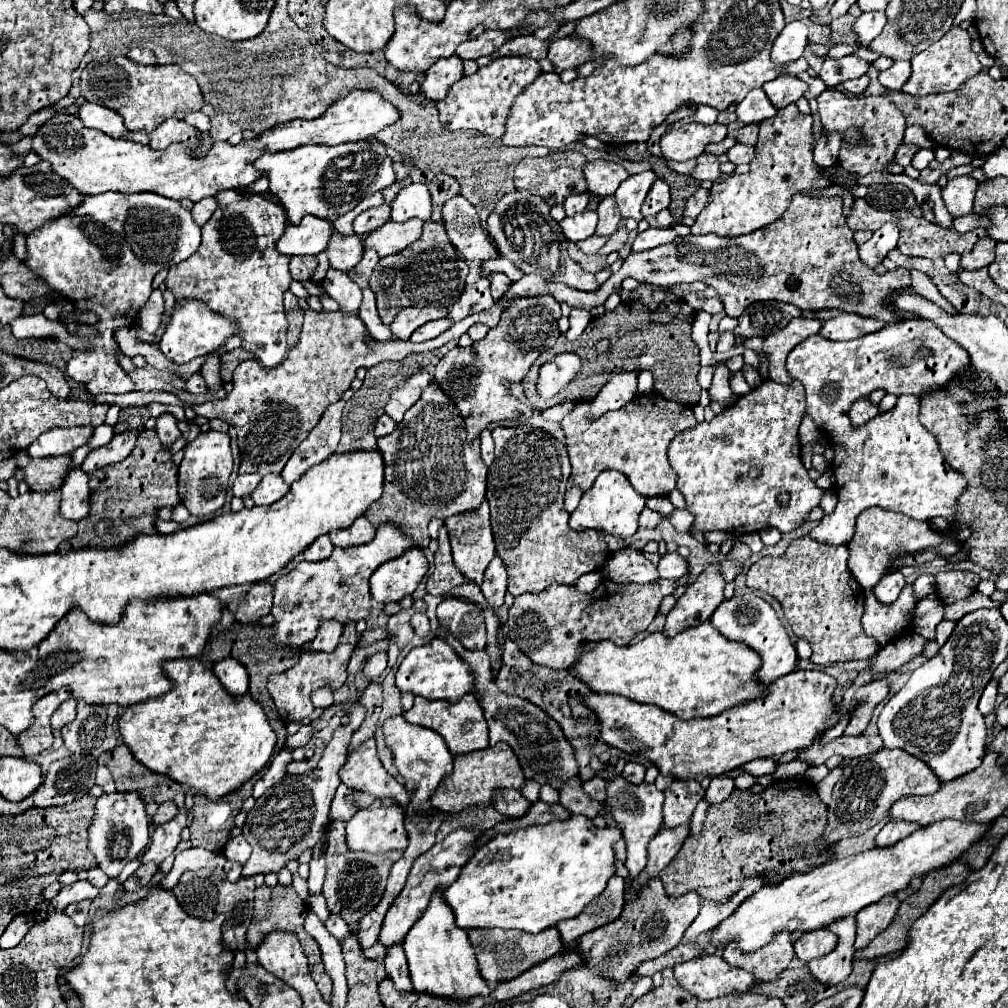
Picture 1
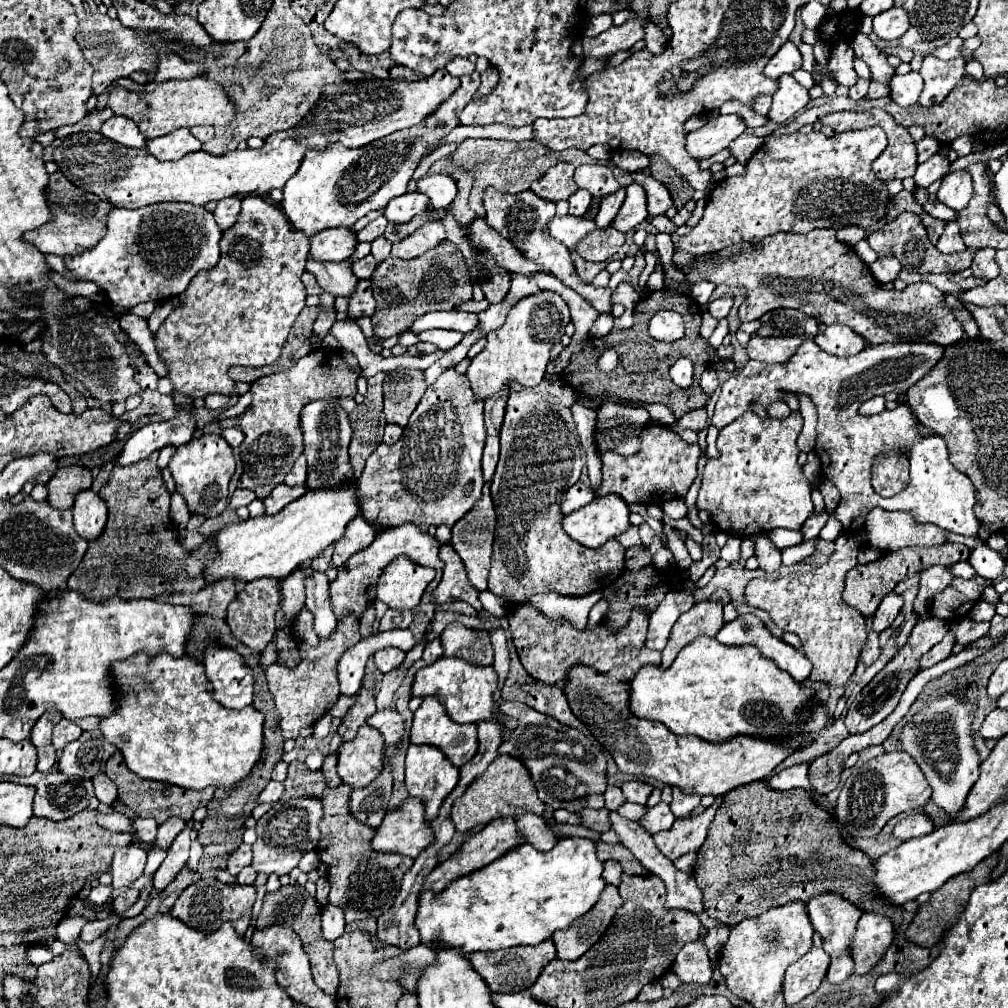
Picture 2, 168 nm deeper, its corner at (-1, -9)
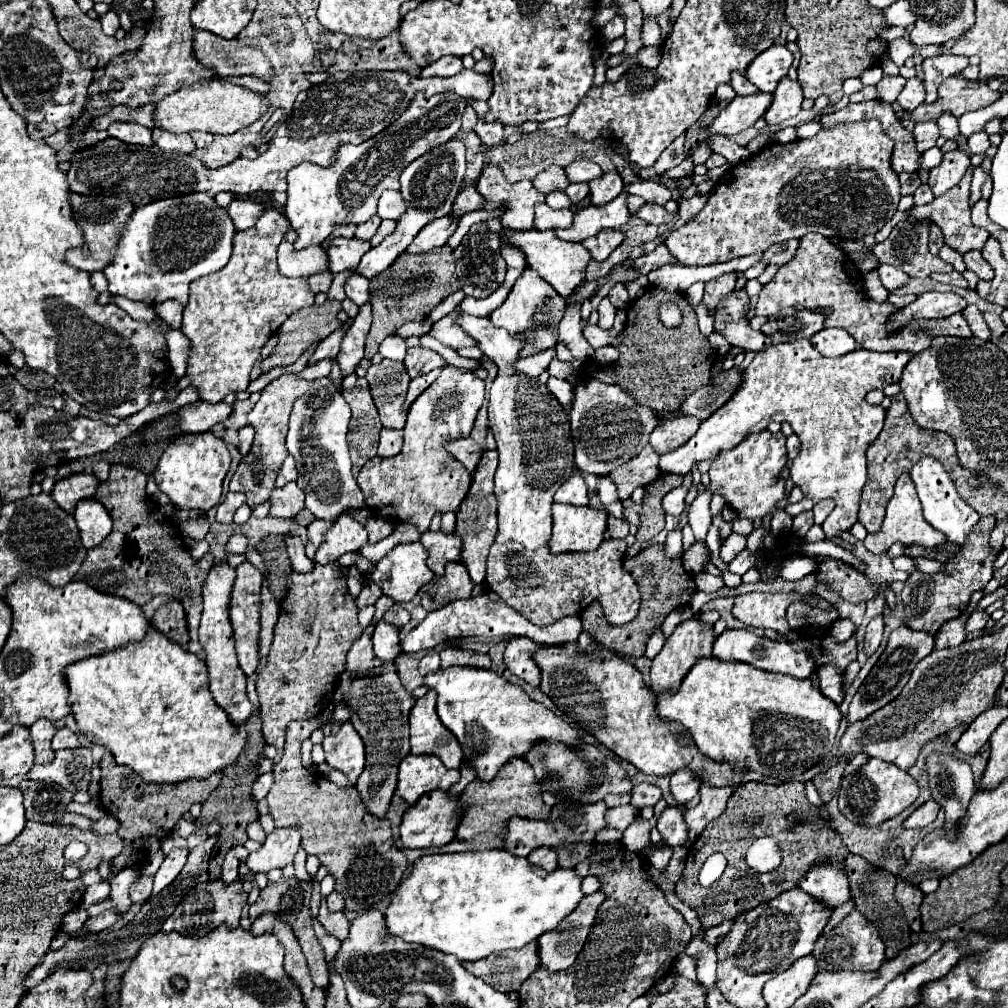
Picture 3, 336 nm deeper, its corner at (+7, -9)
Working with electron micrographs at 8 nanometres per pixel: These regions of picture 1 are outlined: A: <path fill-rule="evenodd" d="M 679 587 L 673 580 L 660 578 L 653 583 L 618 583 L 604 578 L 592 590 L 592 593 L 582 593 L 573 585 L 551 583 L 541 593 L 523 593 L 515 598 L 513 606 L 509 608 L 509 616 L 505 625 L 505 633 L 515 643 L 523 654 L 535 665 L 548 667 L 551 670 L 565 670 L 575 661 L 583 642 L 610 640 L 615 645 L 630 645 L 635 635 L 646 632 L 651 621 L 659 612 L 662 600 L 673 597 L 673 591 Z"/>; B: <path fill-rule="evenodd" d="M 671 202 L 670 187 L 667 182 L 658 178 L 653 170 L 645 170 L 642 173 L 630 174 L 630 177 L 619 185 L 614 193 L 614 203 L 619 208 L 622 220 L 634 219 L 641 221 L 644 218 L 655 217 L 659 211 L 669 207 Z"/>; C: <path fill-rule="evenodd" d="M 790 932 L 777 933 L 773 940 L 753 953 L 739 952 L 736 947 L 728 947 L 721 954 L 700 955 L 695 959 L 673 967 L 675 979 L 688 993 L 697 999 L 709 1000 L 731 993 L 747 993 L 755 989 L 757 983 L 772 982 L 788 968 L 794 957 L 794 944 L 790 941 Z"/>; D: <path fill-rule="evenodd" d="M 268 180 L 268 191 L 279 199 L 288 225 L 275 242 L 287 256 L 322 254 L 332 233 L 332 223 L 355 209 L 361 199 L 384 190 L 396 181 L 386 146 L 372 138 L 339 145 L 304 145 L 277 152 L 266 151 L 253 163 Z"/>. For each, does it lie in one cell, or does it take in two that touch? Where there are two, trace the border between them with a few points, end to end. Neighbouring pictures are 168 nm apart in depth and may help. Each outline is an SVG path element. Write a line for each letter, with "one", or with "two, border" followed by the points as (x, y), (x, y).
A: one
B: two, border (657, 177), (646, 192), (641, 203), (640, 213), (643, 218)
C: two, border (720, 955), (733, 966), (739, 966), (747, 970), (757, 982)
D: two, border (289, 223), (298, 223), (305, 214), (319, 216), (331, 223)

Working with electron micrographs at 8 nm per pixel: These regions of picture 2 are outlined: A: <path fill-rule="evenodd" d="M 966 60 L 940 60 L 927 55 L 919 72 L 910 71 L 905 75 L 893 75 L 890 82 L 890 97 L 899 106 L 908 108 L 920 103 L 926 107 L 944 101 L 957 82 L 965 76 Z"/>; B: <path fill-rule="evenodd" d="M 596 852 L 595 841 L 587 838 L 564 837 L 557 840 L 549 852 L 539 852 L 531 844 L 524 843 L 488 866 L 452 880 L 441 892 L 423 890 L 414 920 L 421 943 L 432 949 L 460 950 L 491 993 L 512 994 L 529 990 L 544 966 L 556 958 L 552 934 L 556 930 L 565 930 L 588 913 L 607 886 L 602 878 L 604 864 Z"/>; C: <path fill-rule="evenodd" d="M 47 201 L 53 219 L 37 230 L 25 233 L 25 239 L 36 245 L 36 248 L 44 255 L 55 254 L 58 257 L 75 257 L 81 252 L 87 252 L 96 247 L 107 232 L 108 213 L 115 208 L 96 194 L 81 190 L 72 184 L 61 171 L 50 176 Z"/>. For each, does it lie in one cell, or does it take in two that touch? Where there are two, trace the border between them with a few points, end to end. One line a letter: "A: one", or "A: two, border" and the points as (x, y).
A: two, border (919, 72), (923, 81), (923, 87), (918, 98), (919, 102)
B: two, border (550, 939), (544, 939), (533, 945), (500, 948), (493, 952), (472, 952), (467, 957)
C: one

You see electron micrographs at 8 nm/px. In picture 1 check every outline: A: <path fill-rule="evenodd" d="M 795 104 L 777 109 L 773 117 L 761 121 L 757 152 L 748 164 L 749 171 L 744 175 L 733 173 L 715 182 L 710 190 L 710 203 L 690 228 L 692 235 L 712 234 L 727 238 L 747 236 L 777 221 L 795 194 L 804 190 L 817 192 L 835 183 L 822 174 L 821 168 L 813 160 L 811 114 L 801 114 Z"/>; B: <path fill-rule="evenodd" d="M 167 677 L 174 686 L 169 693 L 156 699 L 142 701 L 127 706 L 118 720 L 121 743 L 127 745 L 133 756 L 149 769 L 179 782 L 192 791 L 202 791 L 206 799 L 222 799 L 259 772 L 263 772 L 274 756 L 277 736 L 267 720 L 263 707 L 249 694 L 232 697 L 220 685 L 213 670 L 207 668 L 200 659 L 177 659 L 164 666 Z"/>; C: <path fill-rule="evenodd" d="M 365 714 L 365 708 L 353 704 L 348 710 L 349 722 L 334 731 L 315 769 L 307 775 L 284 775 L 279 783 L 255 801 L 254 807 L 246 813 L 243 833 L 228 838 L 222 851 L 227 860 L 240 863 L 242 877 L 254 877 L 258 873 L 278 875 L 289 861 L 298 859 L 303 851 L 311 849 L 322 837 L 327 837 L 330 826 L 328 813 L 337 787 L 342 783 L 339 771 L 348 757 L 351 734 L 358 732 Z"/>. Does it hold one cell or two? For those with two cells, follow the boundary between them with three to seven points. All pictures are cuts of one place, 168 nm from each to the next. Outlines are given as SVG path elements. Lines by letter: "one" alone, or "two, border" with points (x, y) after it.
A: one
B: one
C: two, border (242, 833), (251, 848), (250, 855), (242, 866)

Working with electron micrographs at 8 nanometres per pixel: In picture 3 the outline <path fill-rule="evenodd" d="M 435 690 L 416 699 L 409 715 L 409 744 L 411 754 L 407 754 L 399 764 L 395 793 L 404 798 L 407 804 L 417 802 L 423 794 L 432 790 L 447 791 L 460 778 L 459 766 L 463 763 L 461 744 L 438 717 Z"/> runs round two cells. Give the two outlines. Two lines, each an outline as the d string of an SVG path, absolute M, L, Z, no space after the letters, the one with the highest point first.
M435 690L416 699L409 715L410 752L414 755L428 754L440 758L448 769L459 769L463 763L461 744L438 717Z
M411 753L400 761L395 793L411 805L432 790L449 790L459 778L459 769L448 769L437 756Z

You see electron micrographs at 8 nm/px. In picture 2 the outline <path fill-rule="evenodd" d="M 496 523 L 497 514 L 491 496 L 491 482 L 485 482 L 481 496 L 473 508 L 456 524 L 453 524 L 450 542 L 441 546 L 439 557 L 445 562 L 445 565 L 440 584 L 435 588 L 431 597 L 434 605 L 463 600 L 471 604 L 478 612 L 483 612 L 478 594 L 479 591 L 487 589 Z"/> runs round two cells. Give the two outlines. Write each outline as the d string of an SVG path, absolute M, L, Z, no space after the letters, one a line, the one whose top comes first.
M485 482L481 496L477 499L473 508L460 518L456 524L453 524L452 536L449 542L449 545L454 548L462 562L464 562L468 581L478 591L487 589L496 523L497 514L491 496L491 482Z
M449 543L443 544L439 557L445 562L442 579L434 590L431 601L434 605L442 605L463 600L482 613L482 604L478 600L479 591L468 581L464 562Z

